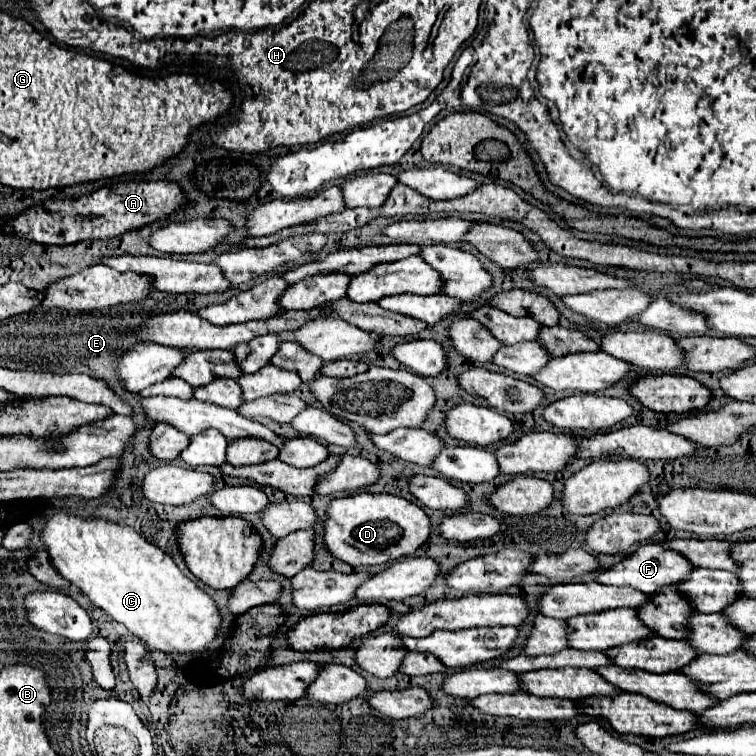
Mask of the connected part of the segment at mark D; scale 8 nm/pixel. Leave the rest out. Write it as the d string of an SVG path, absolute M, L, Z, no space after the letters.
M357 493L351 497L333 499L325 521L325 545L333 557L353 565L385 565L399 557L413 555L427 543L431 535L431 519L425 511L397 495Z

